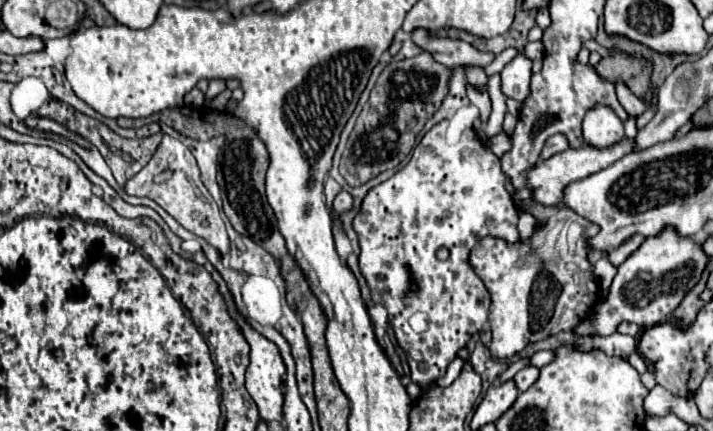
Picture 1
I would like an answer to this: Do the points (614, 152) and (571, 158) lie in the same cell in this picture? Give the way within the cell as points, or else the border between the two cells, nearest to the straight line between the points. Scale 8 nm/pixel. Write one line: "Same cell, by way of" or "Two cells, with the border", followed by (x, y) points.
Same cell, by way of (593, 157)

